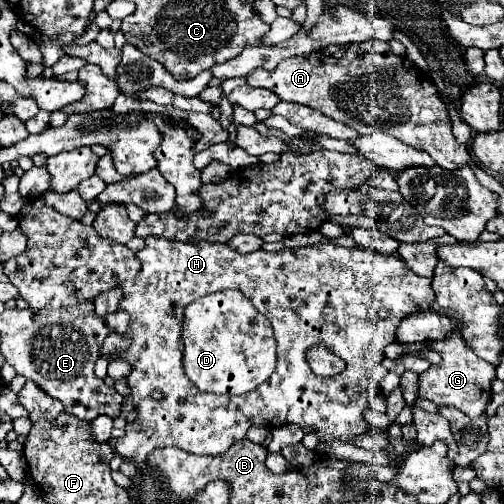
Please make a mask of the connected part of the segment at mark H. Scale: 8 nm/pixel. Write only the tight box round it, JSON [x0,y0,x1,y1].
[100,237,434,465]

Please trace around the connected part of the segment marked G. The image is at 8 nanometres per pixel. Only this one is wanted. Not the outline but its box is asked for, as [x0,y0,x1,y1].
[418,333,496,419]

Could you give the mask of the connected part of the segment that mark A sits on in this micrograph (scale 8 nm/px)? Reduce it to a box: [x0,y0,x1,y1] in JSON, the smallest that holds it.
[246,41,476,171]

